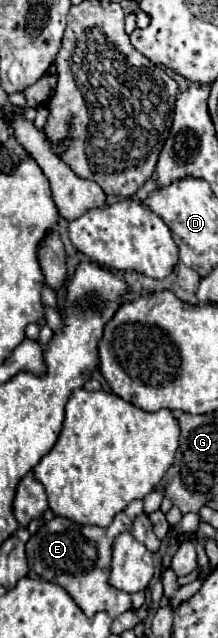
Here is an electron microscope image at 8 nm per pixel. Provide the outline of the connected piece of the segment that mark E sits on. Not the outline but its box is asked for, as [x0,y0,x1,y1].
[27,500,143,618]

